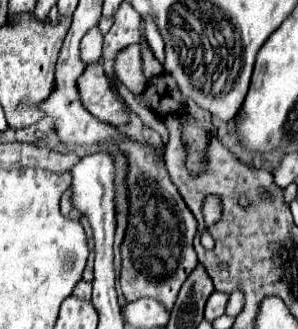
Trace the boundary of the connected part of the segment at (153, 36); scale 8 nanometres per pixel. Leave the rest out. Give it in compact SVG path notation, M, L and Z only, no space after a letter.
M145 16L143 18L143 38L145 38L145 44L151 48L151 52L157 56L159 64L163 64L165 44L163 44L163 38L159 34L159 28L157 28L153 16Z

